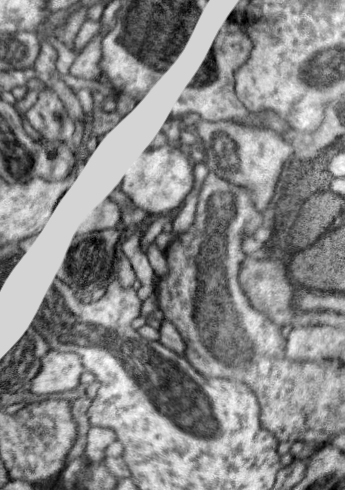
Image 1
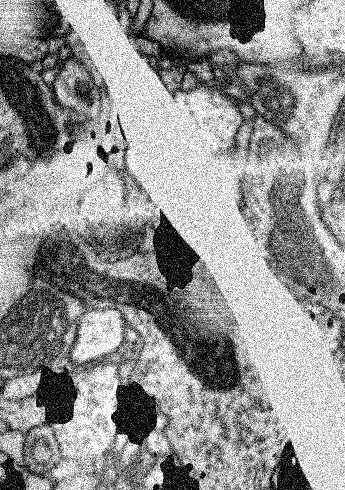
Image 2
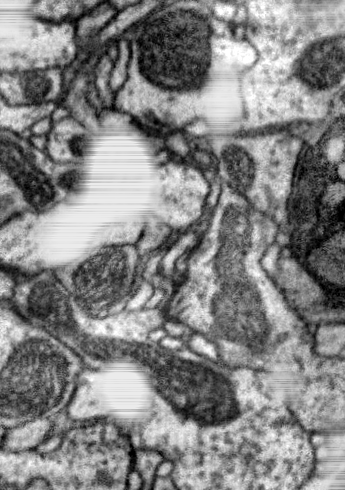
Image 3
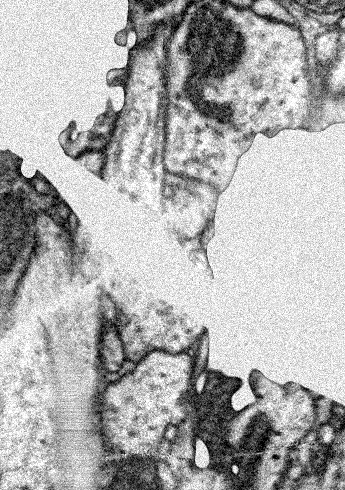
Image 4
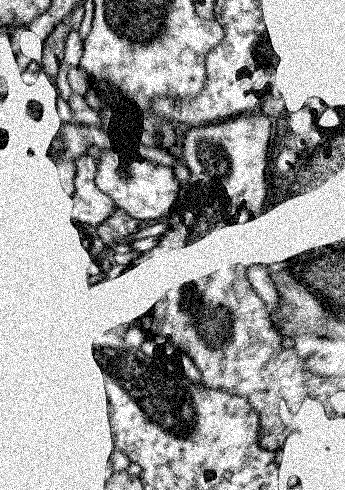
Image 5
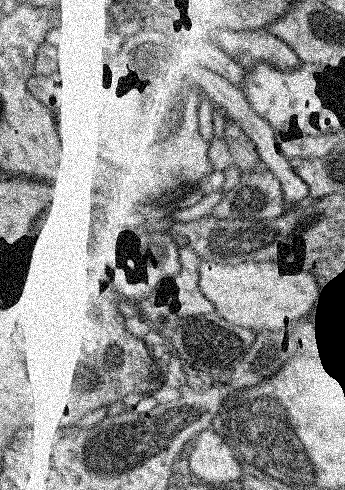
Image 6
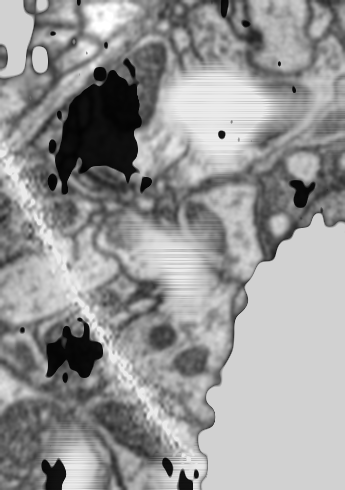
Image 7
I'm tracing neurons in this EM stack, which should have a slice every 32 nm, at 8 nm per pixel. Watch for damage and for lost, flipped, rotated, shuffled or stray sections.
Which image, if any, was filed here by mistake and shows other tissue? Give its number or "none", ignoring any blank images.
4

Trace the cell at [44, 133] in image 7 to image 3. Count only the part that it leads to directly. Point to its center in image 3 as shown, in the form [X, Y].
[76, 101]

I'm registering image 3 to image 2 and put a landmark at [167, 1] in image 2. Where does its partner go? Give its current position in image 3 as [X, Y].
[142, 72]

